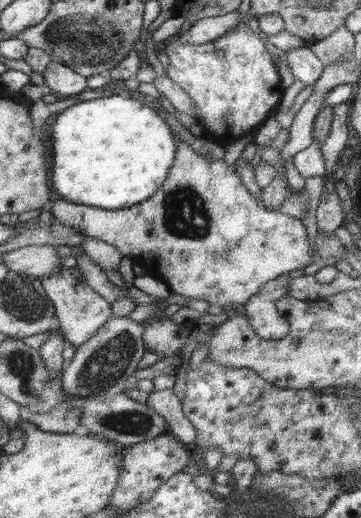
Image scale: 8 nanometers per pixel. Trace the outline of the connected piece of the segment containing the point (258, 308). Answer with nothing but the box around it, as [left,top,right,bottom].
[244,274,291,339]

